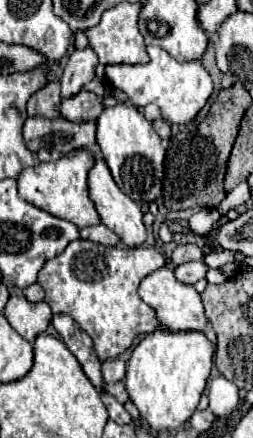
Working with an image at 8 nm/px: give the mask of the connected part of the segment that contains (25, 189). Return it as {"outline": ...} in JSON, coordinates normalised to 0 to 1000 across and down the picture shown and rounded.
{"outline":[[[300,340],[277,354],[245,354],[229,368],[158,372],[150,381],[103,381],[71,400],[71,441],[111,463],[292,509],[308,523],[387,514],[395,495],[348,445],[348,390],[372,381],[379,358],[364,345]]]}

